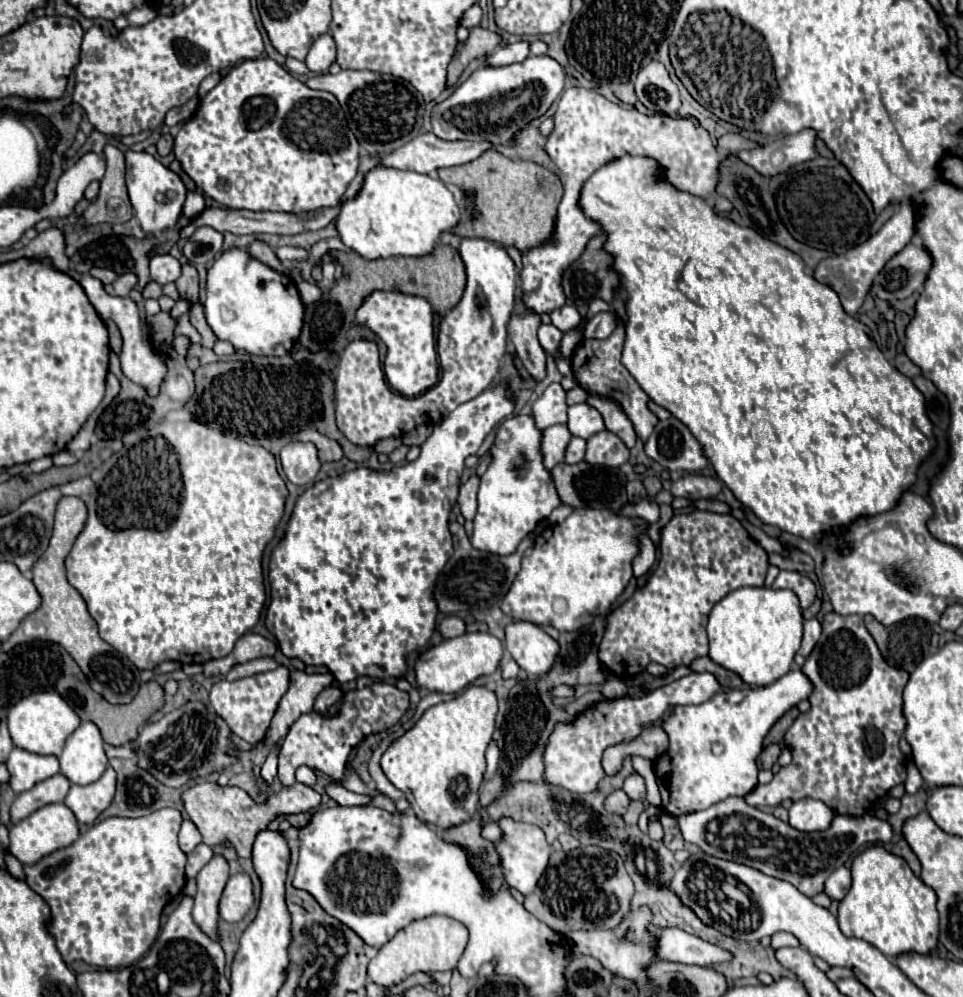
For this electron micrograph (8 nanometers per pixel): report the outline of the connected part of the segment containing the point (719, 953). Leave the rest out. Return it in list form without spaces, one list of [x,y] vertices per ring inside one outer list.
[[[657,928],[653,936],[657,938],[659,960],[709,966],[713,962],[725,962],[731,958],[729,952],[677,928]]]

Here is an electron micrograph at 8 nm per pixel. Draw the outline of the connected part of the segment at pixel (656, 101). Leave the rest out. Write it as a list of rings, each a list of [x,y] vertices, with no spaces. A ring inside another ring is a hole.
[[[661,60],[649,62],[637,74],[635,94],[641,100],[641,104],[653,114],[667,114],[667,116],[675,118],[681,108],[679,88],[673,84],[673,80]]]

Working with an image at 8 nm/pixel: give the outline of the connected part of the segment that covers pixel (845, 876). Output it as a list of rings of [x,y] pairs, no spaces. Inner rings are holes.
[[[841,866],[825,880],[825,890],[823,892],[831,900],[841,900],[845,896],[845,892],[849,890],[849,886],[851,886],[851,872],[849,872],[847,866]]]

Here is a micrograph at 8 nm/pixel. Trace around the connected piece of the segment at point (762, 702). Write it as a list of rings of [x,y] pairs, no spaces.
[[[793,668],[791,672],[787,672],[785,676],[781,676],[769,686],[717,692],[703,704],[675,706],[673,712],[661,722],[661,728],[669,736],[669,746],[655,760],[655,776],[663,800],[661,810],[671,816],[677,816],[695,810],[705,810],[729,796],[747,796],[757,786],[759,768],[755,760],[763,748],[765,734],[791,706],[797,706],[801,700],[809,698],[811,690],[813,684],[809,682],[809,678],[799,668]]]

